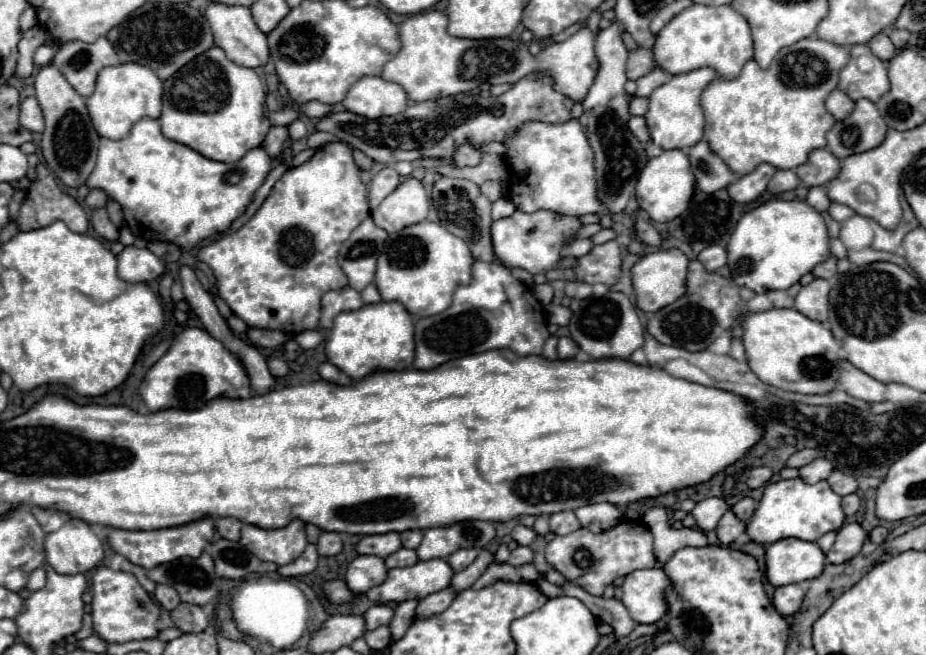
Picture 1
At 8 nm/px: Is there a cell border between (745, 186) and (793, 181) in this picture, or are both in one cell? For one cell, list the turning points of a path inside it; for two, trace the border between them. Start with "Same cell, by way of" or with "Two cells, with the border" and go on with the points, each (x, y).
Two cells, with the border (767, 192), (767, 184), (769, 183), (769, 180), (771, 180), (771, 178), (775, 175), (776, 169)

